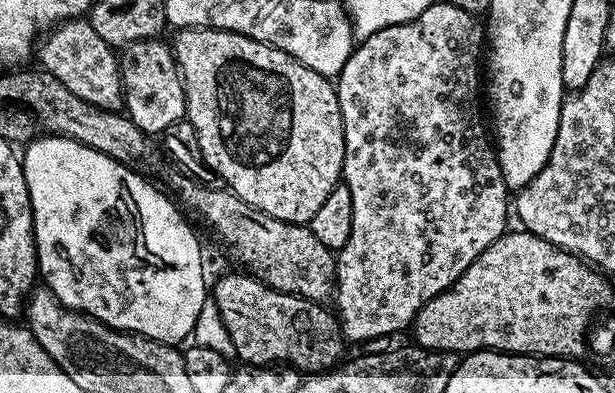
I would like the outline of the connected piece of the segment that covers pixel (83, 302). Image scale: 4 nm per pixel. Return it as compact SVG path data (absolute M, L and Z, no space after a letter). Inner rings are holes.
M44 135L26 142L24 153L21 153L21 164L25 183L31 200L31 224L33 226L33 240L35 254L39 257L38 276L42 284L50 289L59 302L67 309L74 309L76 313L85 313L94 321L108 325L110 329L118 329L124 333L133 333L140 337L147 337L151 341L164 343L180 343L195 332L197 315L201 315L201 307L209 299L209 281L203 278L203 253L199 250L199 241L195 233L183 222L184 214L177 208L176 202L170 196L166 197L159 189L154 189L139 172L130 165L123 165L117 159L97 151L93 147L85 147L68 137L52 137Z

